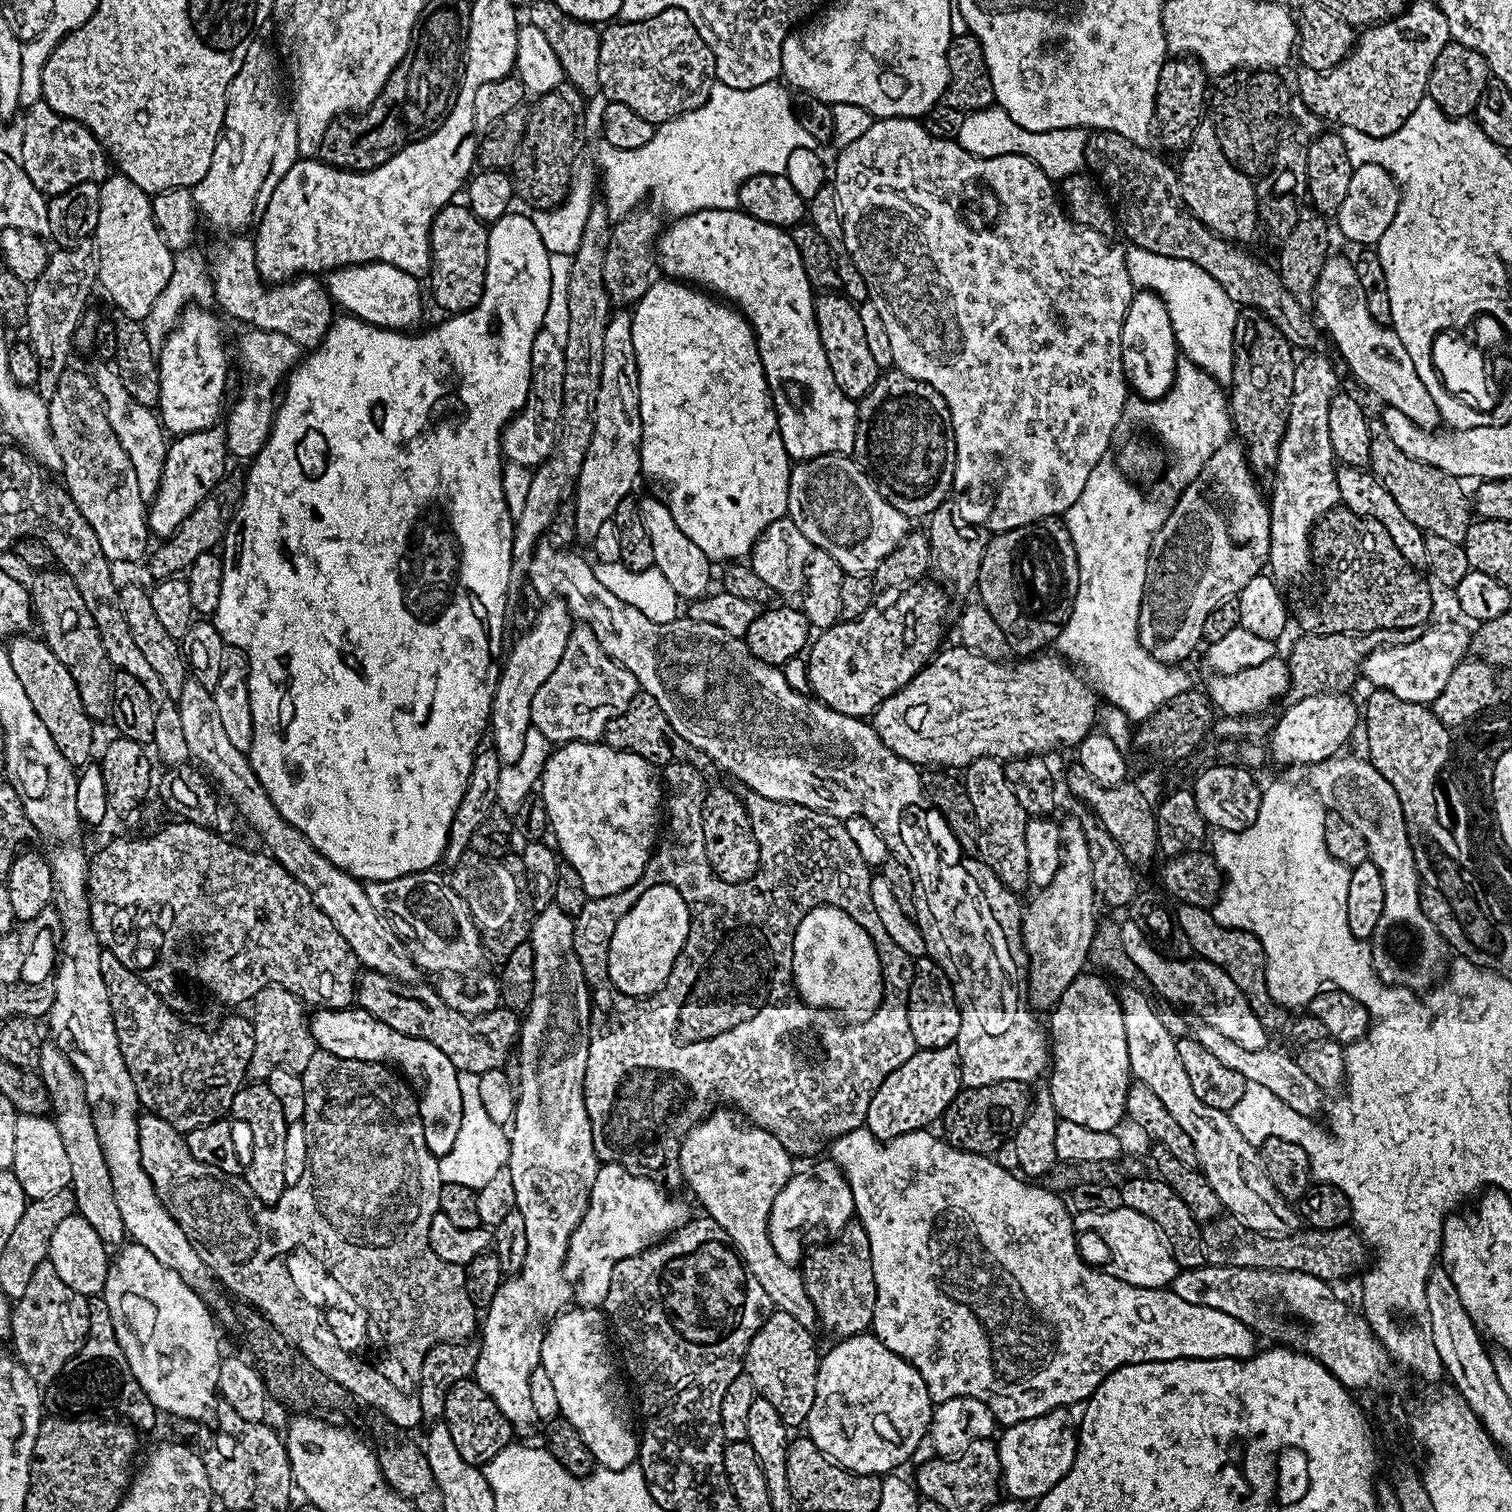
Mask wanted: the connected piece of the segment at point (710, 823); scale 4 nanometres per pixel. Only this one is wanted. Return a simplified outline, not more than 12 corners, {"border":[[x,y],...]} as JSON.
{"border":[[714,787],[704,800],[706,858],[741,884],[760,866],[744,801]]}

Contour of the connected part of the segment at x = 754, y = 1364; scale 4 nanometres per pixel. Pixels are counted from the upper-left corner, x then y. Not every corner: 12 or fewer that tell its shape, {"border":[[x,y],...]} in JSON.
{"border":[[775,1309],[744,1372],[792,1430],[814,1406],[810,1329]]}

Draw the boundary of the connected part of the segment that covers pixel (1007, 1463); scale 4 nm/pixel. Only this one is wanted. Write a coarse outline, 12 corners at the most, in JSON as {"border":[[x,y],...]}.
{"border":[[1062,1408],[999,1433],[1013,1500],[1035,1502],[1074,1466],[1078,1432]]}

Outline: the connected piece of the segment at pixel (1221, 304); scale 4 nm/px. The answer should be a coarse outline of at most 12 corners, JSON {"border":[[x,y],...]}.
{"border":[[1129,247],[1133,285],[1160,296],[1177,349],[1232,378],[1238,306],[1202,266]]}

